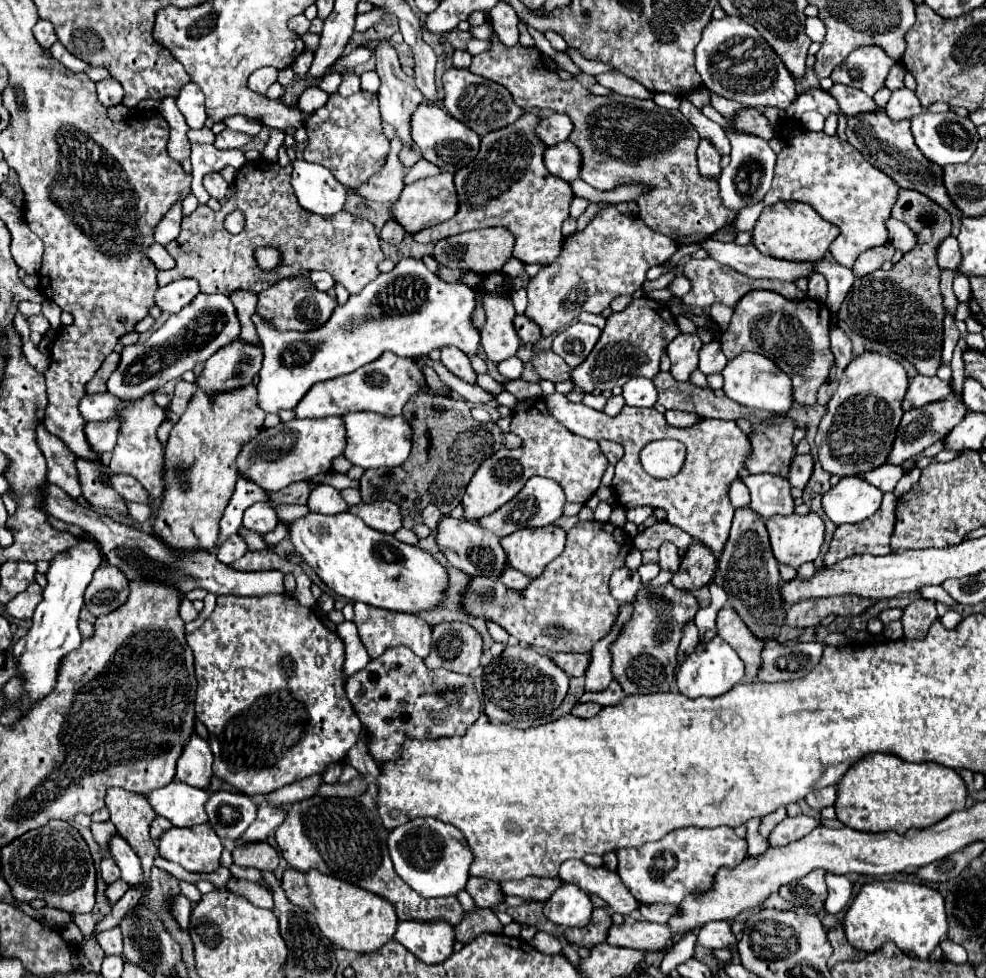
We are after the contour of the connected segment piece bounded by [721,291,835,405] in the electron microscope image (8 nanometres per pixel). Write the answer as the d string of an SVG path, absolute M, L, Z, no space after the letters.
M751 291L737 303L729 327L721 333L721 347L727 359L743 351L755 351L773 359L791 377L793 401L815 405L817 391L829 381L829 369L835 361L829 347L829 321L831 313L821 301L791 301L773 291Z

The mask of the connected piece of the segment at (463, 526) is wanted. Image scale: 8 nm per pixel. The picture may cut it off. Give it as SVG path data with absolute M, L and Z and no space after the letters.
M443 517L439 521L437 543L449 563L467 573L469 577L499 577L505 569L505 551L499 543L499 537L491 535L491 531L479 527L475 521Z

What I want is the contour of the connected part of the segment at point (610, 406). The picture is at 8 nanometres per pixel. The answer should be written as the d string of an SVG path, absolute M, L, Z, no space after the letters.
M622 395L612 396L607 400L604 412L610 416L618 415L625 406Z

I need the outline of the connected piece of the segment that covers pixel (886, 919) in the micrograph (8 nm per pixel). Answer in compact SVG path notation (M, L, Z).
M875 881L861 887L859 895L851 903L843 919L845 935L849 943L865 953L879 949L883 943L893 941L903 953L927 959L947 933L947 913L943 895L927 885Z

